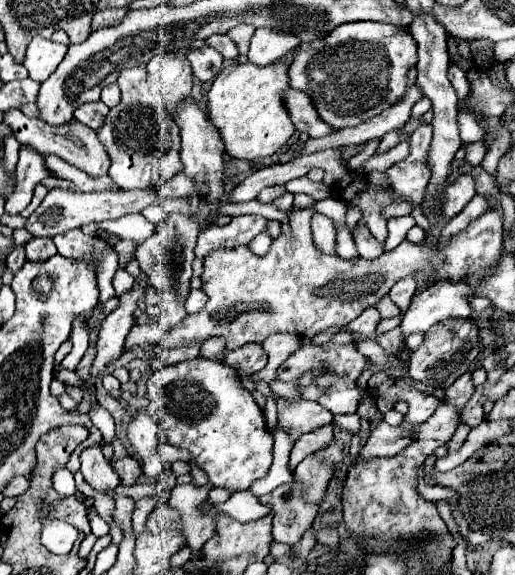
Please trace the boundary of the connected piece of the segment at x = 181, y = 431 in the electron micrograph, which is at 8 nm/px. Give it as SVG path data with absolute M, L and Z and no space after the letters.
M185 360L157 370L149 378L147 388L163 390L163 412L169 414L169 424L163 424L163 432L169 444L177 448L189 448L195 458L195 464L207 472L213 486L229 488L233 492L247 490L255 480L267 474L273 462L273 436L267 432L263 412L255 404L253 396L243 388L235 368L219 360Z

